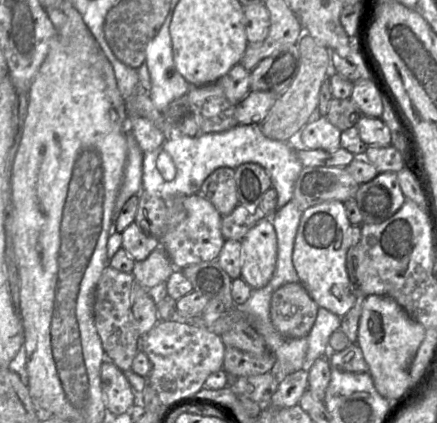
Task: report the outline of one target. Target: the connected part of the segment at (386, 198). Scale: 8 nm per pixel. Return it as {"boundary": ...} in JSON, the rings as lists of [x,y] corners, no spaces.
{"boundary":[[[380,172],[374,179],[359,186],[355,200],[363,223],[379,224],[392,217],[406,198],[397,173]]]}

